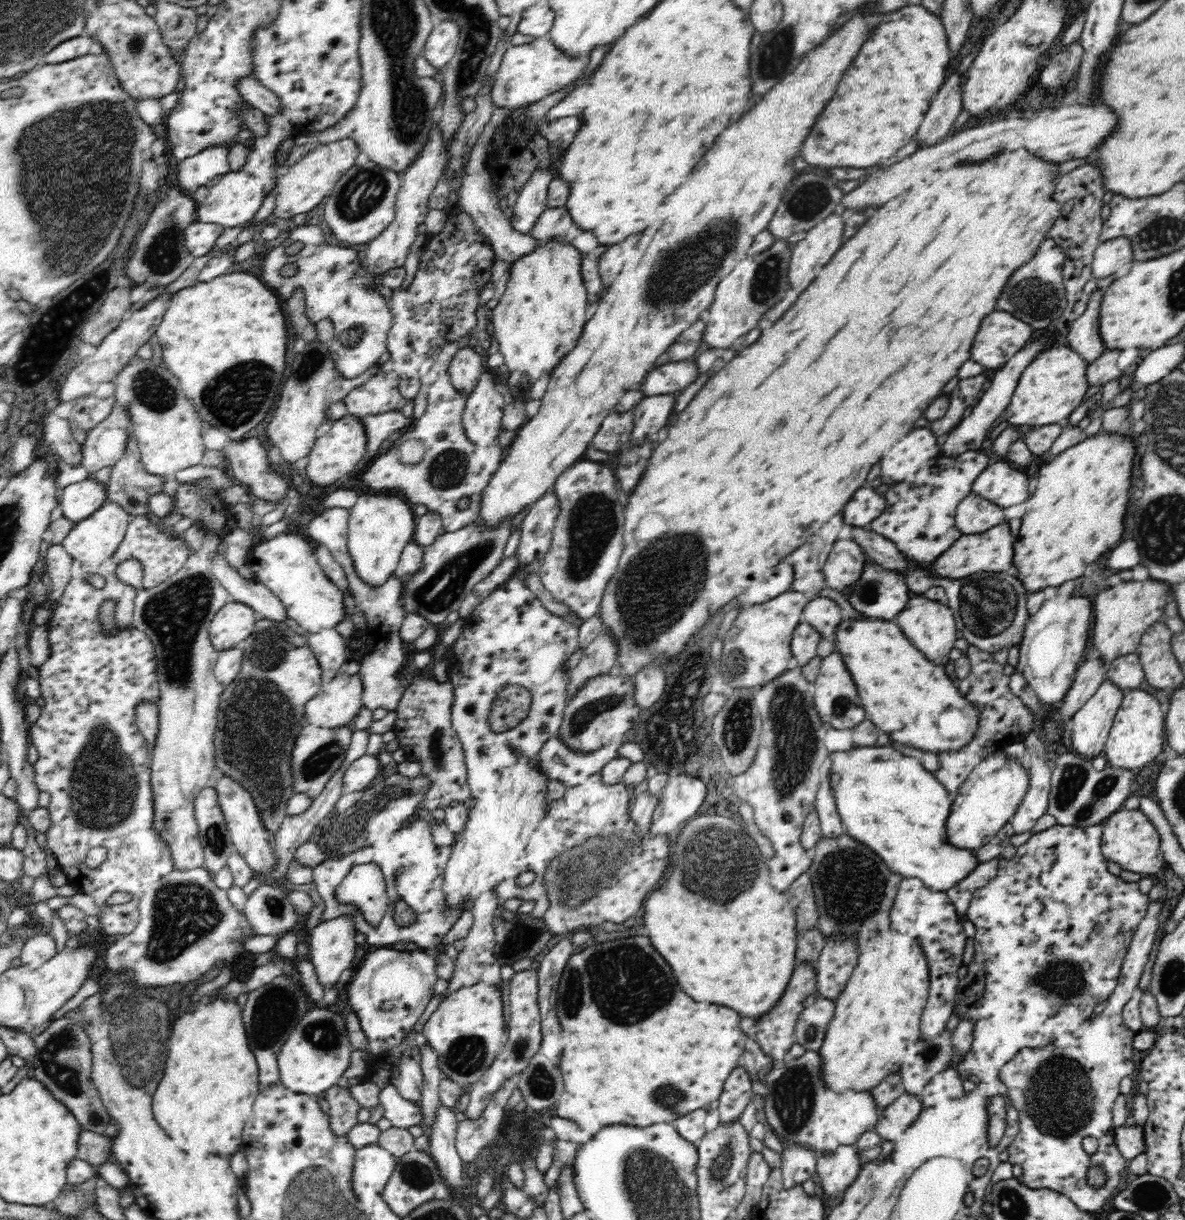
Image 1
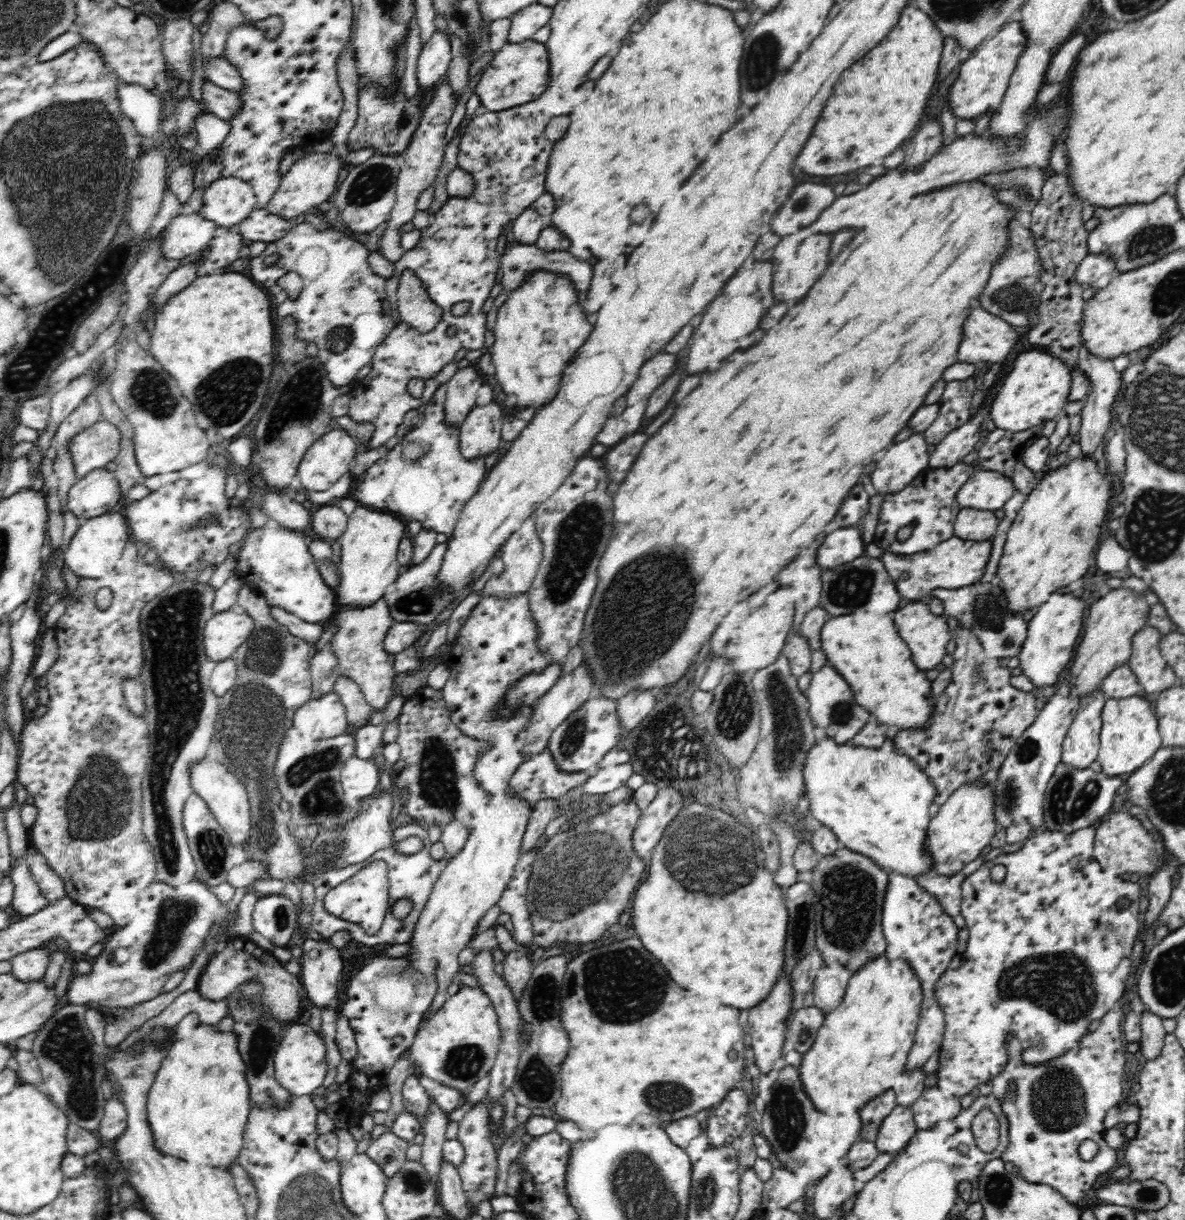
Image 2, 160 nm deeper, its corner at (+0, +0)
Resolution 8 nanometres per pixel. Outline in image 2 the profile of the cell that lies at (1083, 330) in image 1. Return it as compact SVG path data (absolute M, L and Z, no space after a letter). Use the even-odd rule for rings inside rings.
M1082 345L1080 347L1078 370L1088 377L1091 384L1090 392L1084 400L1081 410L1081 426L1079 430L1080 456L1091 457L1093 452L1107 439L1108 428L1110 427L1110 408L1114 404L1114 398L1120 390L1120 372L1117 372L1112 365L1112 359L1106 360L1098 358Z

